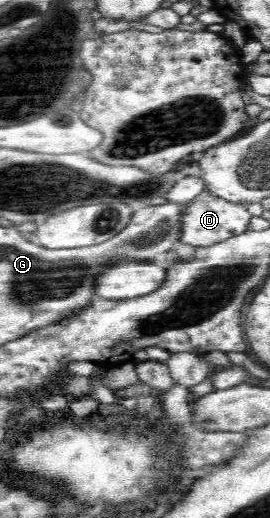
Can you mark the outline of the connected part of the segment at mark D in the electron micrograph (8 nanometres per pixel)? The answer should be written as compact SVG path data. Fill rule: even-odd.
M205 187L205 191L197 195L193 201L189 202L189 205L185 207L185 211L182 212L180 236L178 237L179 243L187 243L187 245L193 245L196 247L209 247L214 243L219 243L224 239L239 235L249 229L250 220L252 219L251 213L248 211L247 205L243 203L232 203L226 201L217 195L214 195L209 188Z

